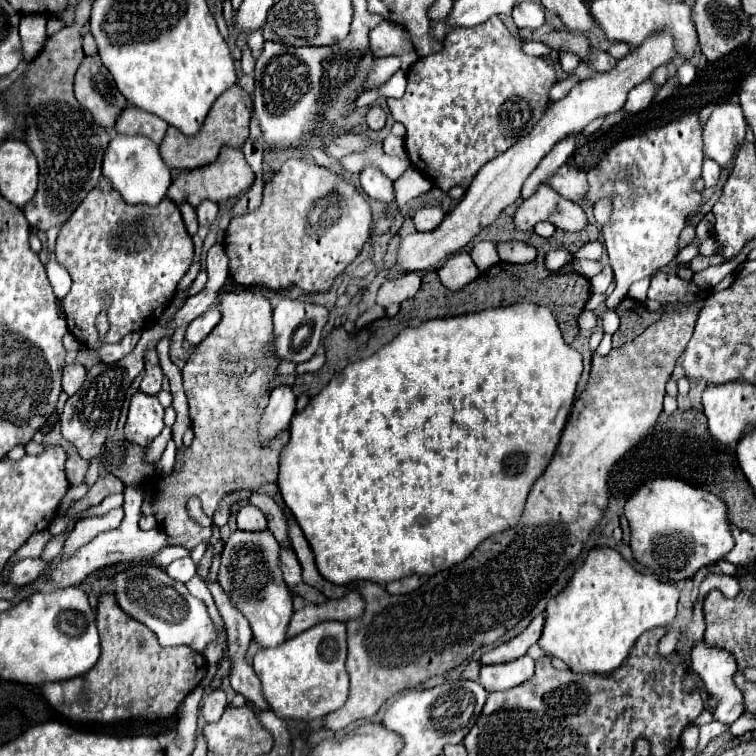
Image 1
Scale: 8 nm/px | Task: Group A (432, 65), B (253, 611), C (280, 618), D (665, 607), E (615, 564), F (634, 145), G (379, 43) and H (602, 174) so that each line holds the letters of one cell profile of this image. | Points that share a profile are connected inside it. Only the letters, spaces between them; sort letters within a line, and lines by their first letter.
A
B C
D E
F H
G

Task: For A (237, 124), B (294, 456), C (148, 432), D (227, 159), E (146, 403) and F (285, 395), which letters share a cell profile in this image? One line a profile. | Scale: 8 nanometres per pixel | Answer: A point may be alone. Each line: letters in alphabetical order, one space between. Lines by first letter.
A
B
C E
D
F

